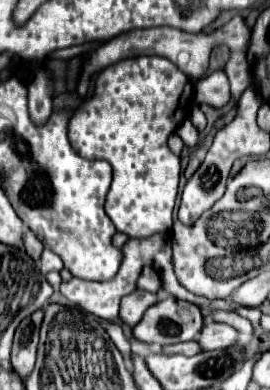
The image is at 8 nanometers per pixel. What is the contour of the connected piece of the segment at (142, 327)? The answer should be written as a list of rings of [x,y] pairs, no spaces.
[[[167,296],[147,308],[143,318],[133,326],[133,336],[149,344],[175,344],[195,340],[203,328],[201,310],[185,300]]]

